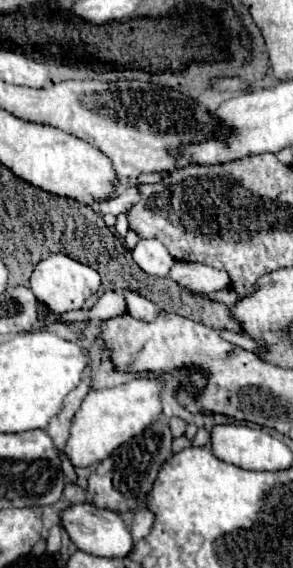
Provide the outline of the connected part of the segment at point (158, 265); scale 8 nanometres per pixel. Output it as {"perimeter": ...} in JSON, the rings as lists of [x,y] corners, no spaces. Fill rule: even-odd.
{"perimeter":[[[138,239],[132,257],[148,275],[156,277],[168,277],[168,271],[174,265],[174,257],[158,239]]]}

